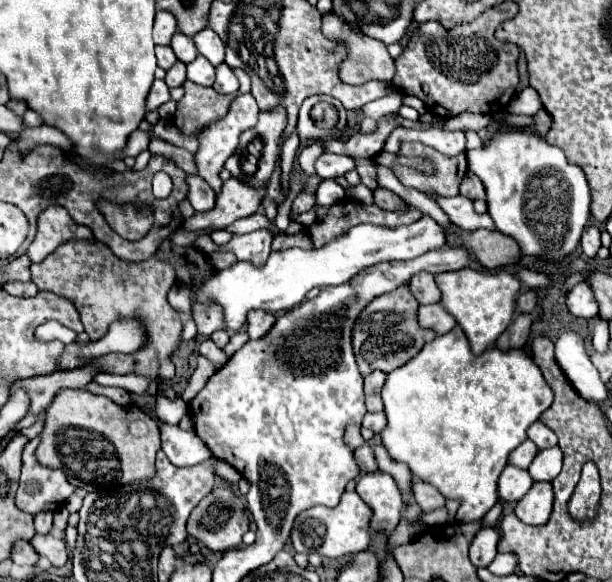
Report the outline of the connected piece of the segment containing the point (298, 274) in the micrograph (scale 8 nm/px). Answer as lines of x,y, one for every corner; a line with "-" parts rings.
426,214
414,224
396,226
396,228
358,224
350,228
350,232
346,232
342,238
332,240
322,248
314,248
314,250
290,248
290,250
270,252
270,258
262,268
256,268
250,262
236,262
230,268
220,270
216,276
208,278
198,290
198,300
218,302
224,308
226,328
236,332
246,322
246,314
254,308
272,314
286,312
292,306
298,306
314,286
318,288
338,286
348,282
354,274
376,262
410,260
428,250
442,248
444,244
446,244
444,230

